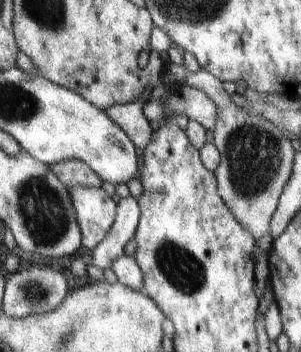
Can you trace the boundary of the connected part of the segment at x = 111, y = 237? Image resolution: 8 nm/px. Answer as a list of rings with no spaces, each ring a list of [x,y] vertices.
[[[129,196],[121,199],[114,227],[99,247],[93,250],[91,264],[101,271],[111,269],[113,261],[125,255],[125,245],[135,239],[141,218],[142,209],[138,198]]]

